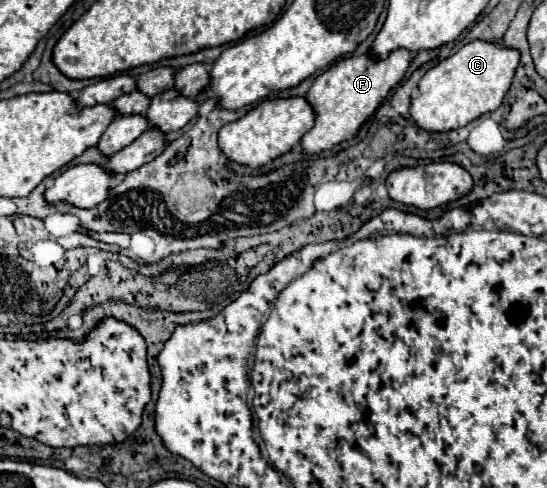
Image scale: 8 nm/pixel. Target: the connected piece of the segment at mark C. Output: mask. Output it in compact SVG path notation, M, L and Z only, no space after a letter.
M472 40L464 44L456 54L424 74L418 86L420 94L410 106L412 118L428 132L444 132L466 126L478 116L496 110L512 84L518 60L518 52L514 52L514 48L502 48L500 42Z

